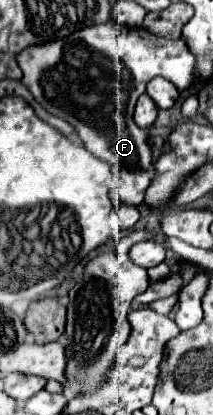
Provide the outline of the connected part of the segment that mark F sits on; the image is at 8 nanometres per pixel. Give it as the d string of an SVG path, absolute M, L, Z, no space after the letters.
M112 20L106 24L92 24L76 30L68 38L50 40L46 44L32 44L24 48L18 56L18 66L24 72L22 84L32 92L36 102L50 114L70 122L78 136L82 138L88 152L112 166L112 174L118 178L118 192L126 204L138 206L144 202L144 192L156 176L152 162L152 148L148 144L150 132L138 128L132 120L134 104L140 94L146 92L146 84L162 76L170 80L180 92L196 86L196 56L190 52L188 44L180 40L166 40L154 36L146 28L120 28Z

